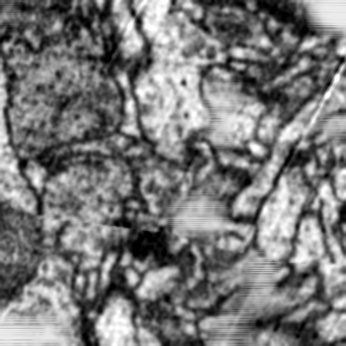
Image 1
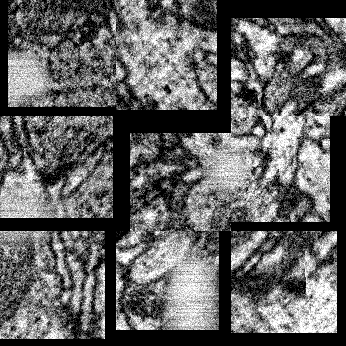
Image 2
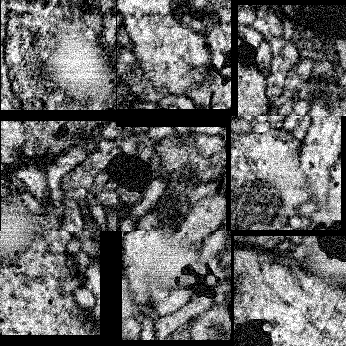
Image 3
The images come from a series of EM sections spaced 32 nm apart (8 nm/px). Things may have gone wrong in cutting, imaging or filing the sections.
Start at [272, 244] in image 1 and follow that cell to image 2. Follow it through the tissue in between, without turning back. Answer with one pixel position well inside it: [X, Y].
[288, 116]

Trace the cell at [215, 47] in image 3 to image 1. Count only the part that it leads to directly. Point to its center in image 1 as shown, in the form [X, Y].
[236, 109]

